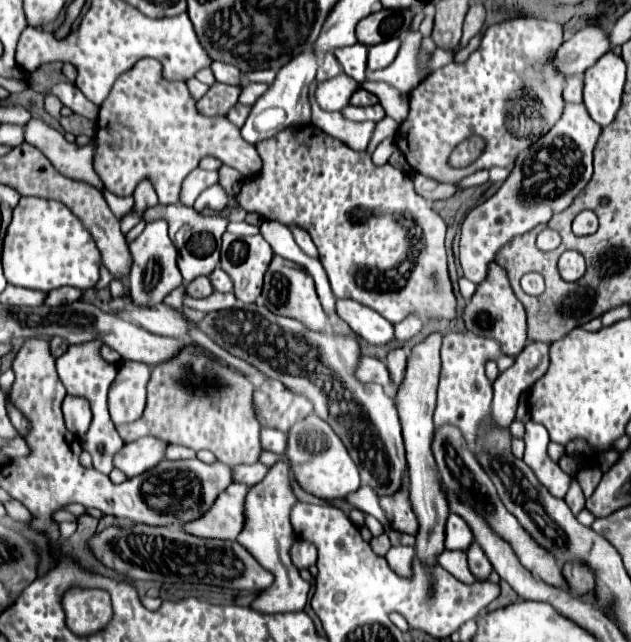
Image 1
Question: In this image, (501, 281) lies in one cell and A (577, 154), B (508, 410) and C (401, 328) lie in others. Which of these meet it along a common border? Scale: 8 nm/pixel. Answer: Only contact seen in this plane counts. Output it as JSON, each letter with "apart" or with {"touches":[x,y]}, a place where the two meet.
{"A":{"touches":[486,273]},"B":{"touches":[522,349]},"C":"apart"}

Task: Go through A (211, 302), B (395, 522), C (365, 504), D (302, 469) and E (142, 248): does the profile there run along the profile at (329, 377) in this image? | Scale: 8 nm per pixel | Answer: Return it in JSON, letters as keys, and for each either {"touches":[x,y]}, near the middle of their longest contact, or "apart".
{"A":{"touches":[220,309]},"B":{"touches":[395,492]},"C":{"touches":[372,488]},"D":{"touches":[342,442]},"E":{"touches":[145,306]}}

